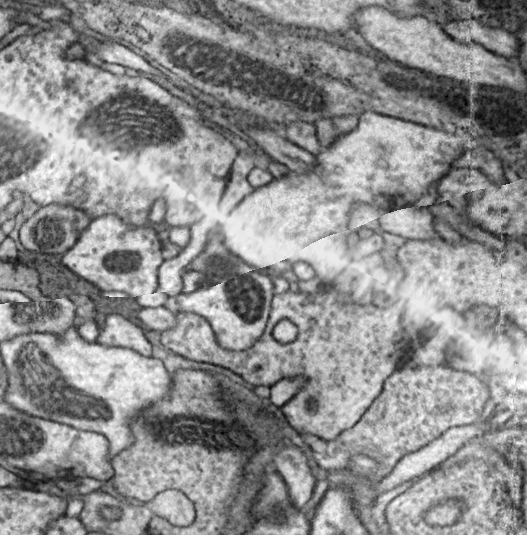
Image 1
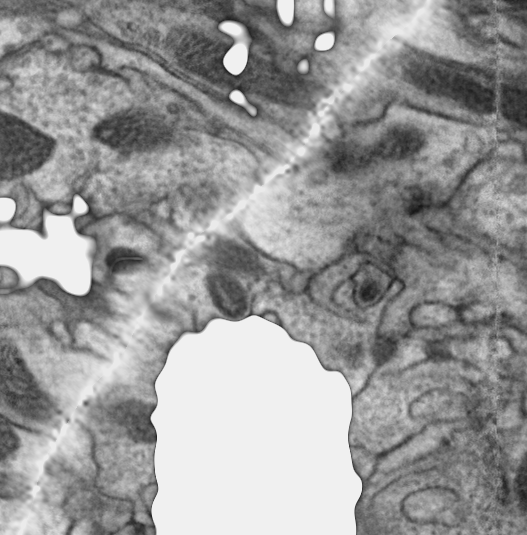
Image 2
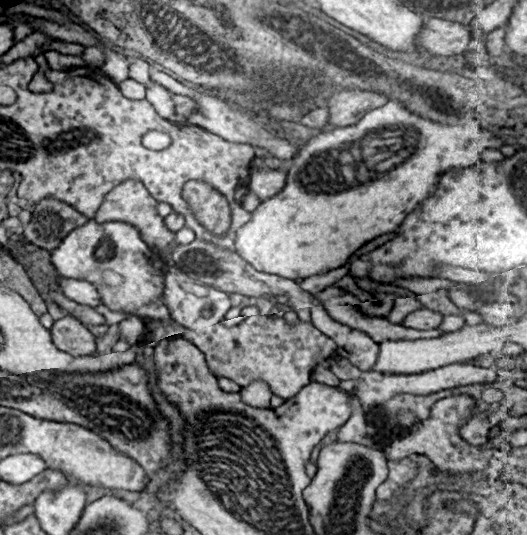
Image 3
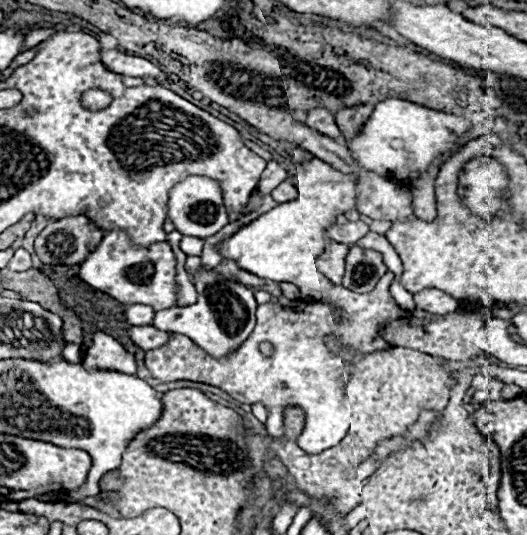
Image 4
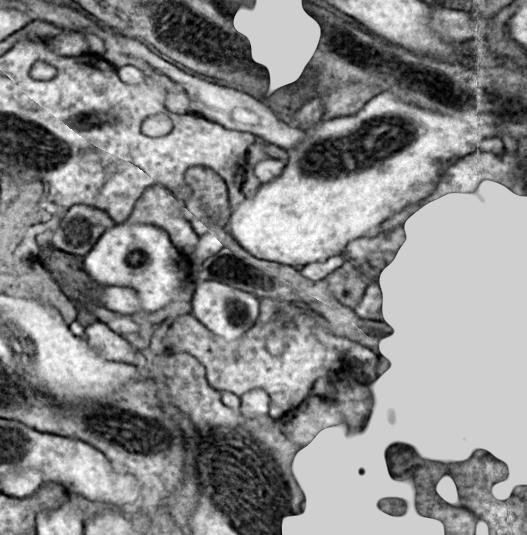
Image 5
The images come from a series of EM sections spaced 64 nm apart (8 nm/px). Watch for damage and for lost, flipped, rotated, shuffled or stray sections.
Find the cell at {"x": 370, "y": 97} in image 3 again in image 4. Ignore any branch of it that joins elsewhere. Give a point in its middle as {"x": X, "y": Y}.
{"x": 351, "y": 120}

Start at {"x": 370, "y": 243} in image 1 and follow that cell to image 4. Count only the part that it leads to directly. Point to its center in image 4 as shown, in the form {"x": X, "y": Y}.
{"x": 352, "y": 231}

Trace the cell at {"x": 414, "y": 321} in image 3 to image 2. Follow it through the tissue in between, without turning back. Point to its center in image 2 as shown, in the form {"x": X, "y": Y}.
{"x": 430, "y": 315}

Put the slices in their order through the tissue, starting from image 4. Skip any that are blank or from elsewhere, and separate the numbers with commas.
4, 1, 2, 5, 3

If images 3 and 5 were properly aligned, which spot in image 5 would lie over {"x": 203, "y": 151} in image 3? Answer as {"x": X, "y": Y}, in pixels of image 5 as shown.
{"x": 203, "y": 139}

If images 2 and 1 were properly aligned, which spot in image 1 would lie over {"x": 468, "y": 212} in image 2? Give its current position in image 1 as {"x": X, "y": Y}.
{"x": 472, "y": 211}

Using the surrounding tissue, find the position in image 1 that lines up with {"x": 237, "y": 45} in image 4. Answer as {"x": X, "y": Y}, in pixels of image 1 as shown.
{"x": 211, "y": 28}

